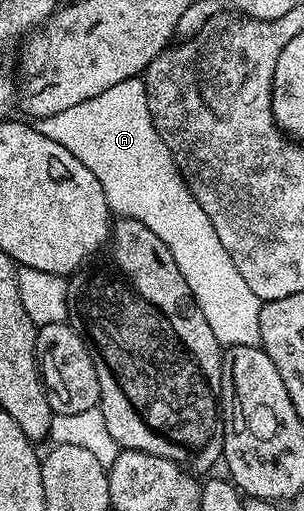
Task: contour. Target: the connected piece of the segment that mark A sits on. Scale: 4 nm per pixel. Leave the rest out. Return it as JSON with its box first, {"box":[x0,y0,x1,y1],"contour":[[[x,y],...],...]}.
{"box":[36,76,264,347],"contour":[[[141,76],[124,79],[124,83],[116,83],[100,95],[68,107],[68,111],[37,118],[36,127],[40,135],[48,135],[52,143],[72,151],[100,179],[111,214],[144,223],[172,251],[188,291],[192,291],[204,319],[208,319],[208,327],[212,327],[212,335],[223,347],[261,346],[260,311],[264,302],[252,295],[252,287],[236,271],[236,263],[224,251],[224,243],[220,243],[220,235],[216,235],[204,207],[190,194],[168,143],[154,126]]]}

